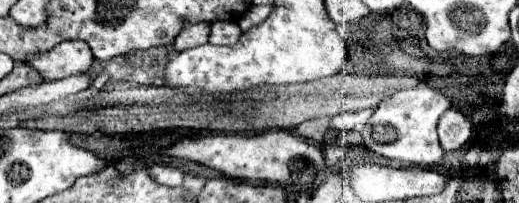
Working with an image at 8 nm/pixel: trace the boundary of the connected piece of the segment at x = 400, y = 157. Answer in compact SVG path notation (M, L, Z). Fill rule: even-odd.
M426 83L416 85L414 89L398 91L390 97L386 97L374 115L368 119L368 123L362 129L364 145L382 157L406 163L406 165L420 165L430 167L442 161L442 145L436 135L436 125L440 115L450 107L450 101L438 93L436 89L430 89Z

